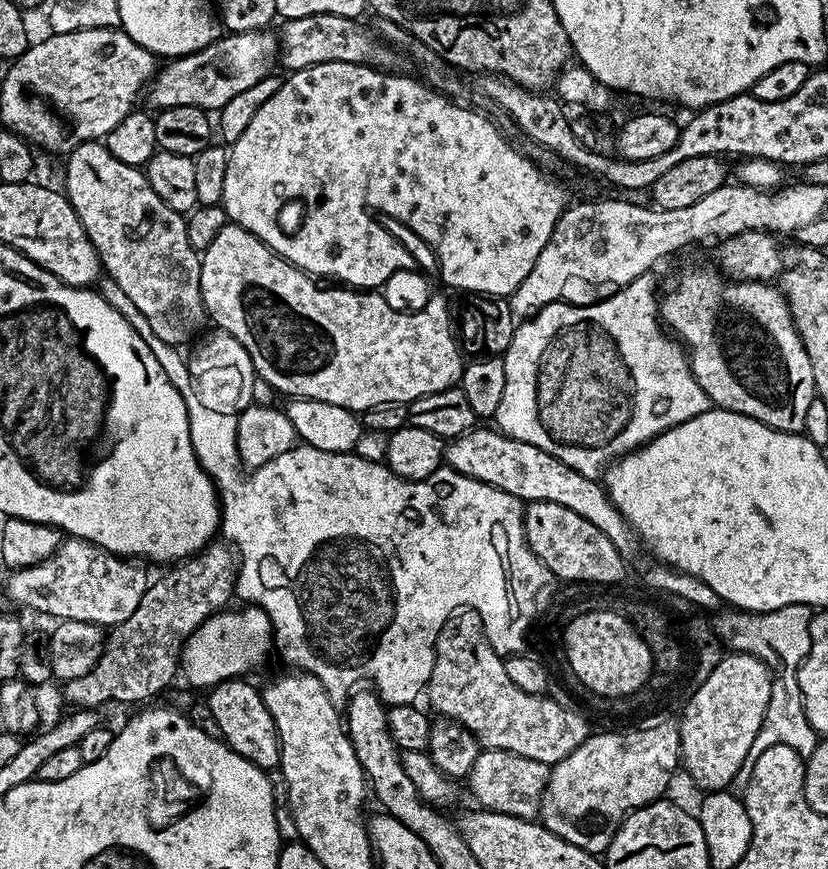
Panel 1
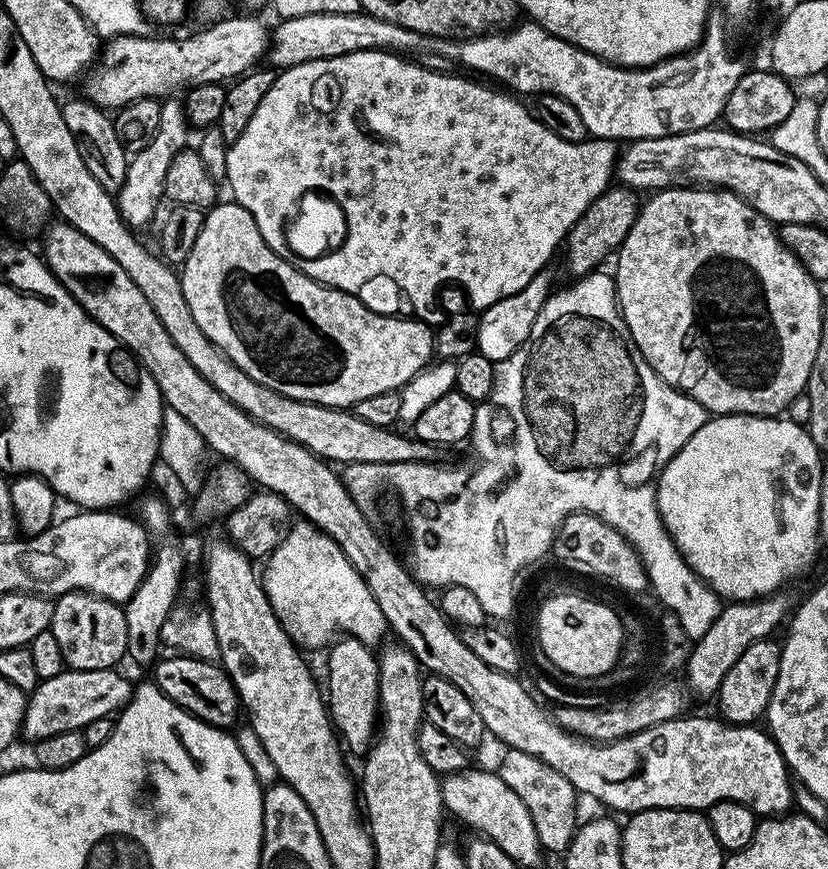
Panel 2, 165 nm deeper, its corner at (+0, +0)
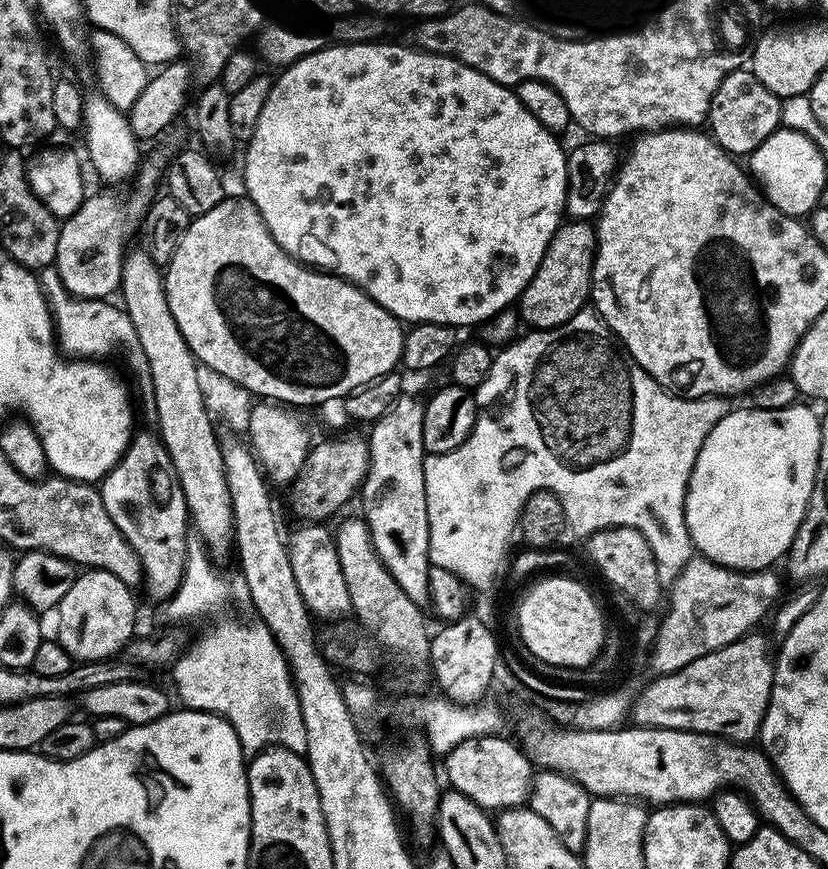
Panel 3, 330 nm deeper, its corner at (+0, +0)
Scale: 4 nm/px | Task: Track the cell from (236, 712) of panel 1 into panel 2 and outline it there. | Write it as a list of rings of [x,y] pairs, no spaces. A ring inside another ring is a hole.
[[[168,654],[165,658],[157,659],[154,667],[151,669],[151,683],[155,684],[156,689],[160,691],[166,698],[170,698],[182,710],[186,710],[191,716],[198,717],[202,722],[213,724],[215,728],[231,729],[232,723],[236,719],[241,719],[242,705],[240,696],[236,692],[236,687],[232,684],[232,679],[229,678],[227,672],[219,663],[210,660],[200,660],[197,656],[187,654]]]

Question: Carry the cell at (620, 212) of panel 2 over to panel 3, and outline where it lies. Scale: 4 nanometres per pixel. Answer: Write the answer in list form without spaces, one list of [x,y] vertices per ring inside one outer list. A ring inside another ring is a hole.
[[[568,220],[556,228],[551,236],[542,260],[538,264],[538,270],[534,277],[527,283],[520,293],[518,301],[518,314],[521,321],[539,331],[548,331],[550,328],[558,328],[567,324],[569,318],[581,311],[587,303],[591,291],[592,257],[595,251],[595,229],[589,221]]]

